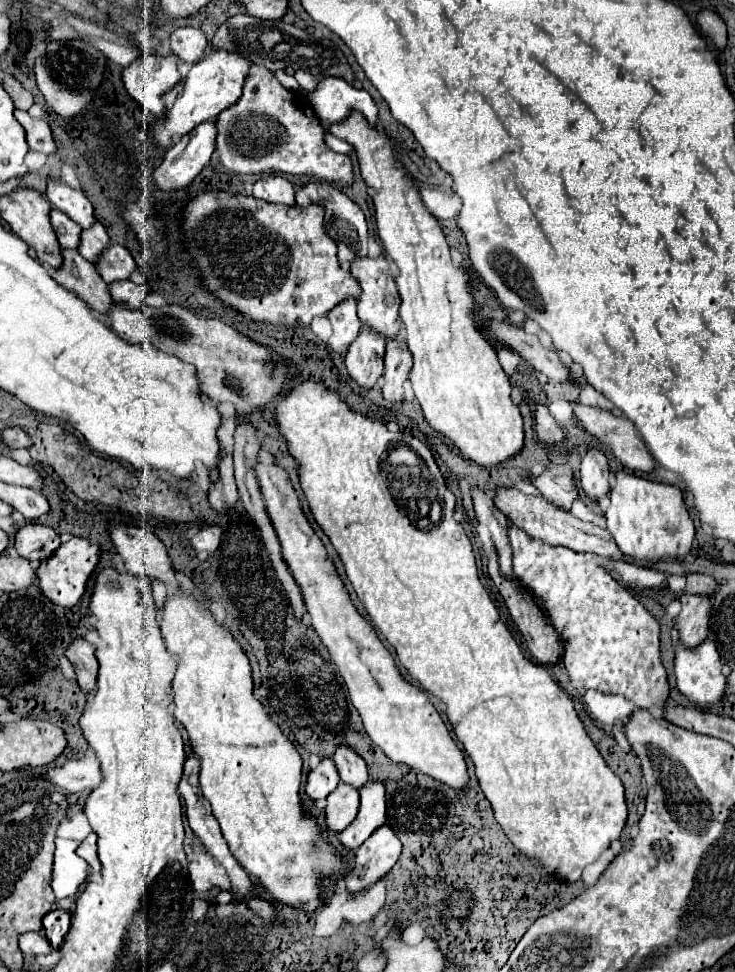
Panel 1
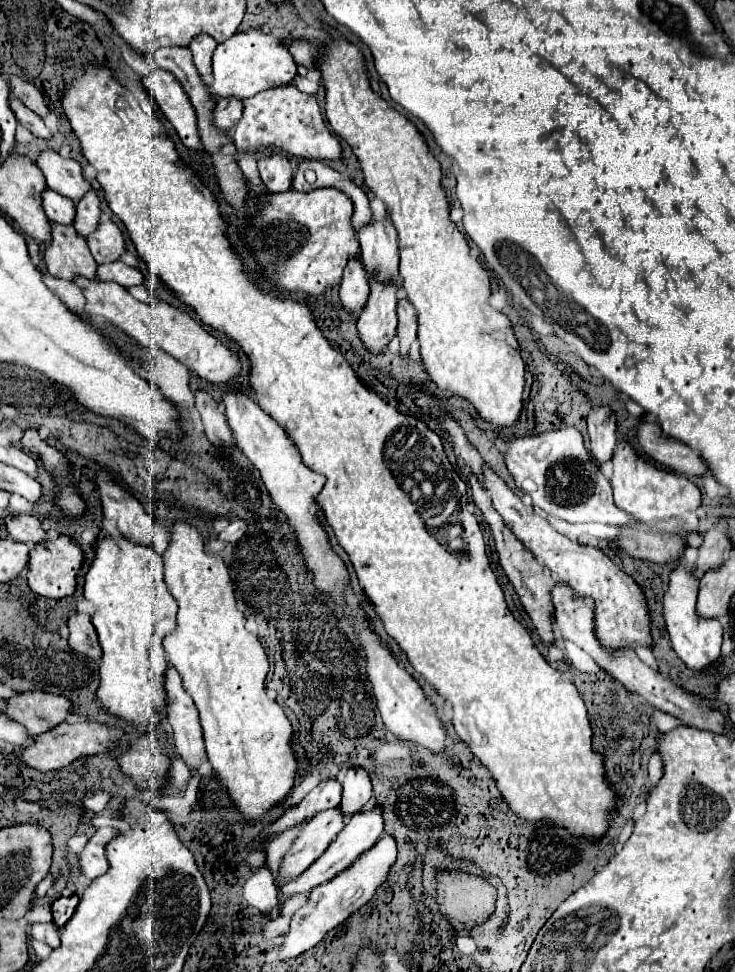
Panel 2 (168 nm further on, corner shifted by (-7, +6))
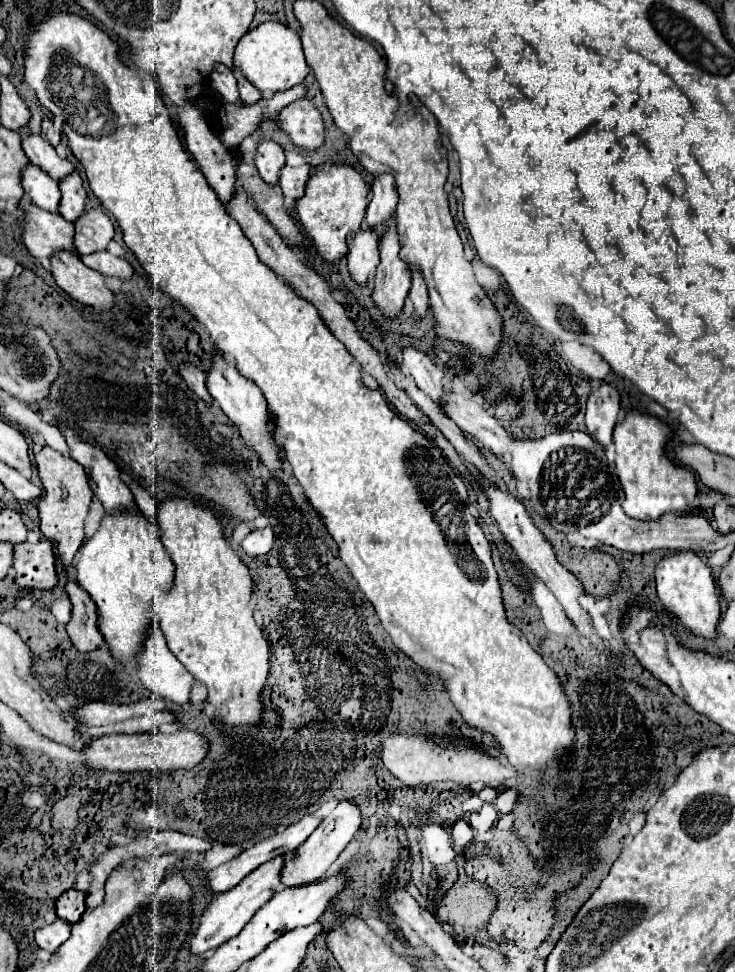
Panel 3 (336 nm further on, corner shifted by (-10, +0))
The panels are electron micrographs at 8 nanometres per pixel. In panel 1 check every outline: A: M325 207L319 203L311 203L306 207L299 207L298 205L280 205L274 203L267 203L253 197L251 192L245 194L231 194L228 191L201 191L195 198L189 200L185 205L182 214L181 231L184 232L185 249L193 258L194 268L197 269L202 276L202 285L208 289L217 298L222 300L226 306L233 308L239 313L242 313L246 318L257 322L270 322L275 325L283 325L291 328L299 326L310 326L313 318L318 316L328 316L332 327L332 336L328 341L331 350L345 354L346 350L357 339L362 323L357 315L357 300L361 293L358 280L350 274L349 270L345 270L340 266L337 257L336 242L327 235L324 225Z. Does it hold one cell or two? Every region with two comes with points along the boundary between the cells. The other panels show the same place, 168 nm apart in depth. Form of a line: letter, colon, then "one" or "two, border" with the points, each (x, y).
A: two, border (357, 299), (355, 297), (344, 298), (326, 314)

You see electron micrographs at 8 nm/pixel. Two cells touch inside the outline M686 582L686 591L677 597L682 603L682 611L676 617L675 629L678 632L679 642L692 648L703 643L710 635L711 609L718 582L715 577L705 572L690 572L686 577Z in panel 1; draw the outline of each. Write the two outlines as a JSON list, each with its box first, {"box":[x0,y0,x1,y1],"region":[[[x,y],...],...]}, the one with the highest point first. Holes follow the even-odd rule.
[{"box":[685,572,717,596],"region":[[[690,572],[686,577],[686,582],[685,592],[687,593],[714,596],[717,592],[716,578],[705,572]]]},{"box":[675,592,713,647],"region":[[[684,592],[677,598],[682,603],[682,611],[675,622],[679,642],[687,647],[697,647],[710,635],[713,596]]]}]

